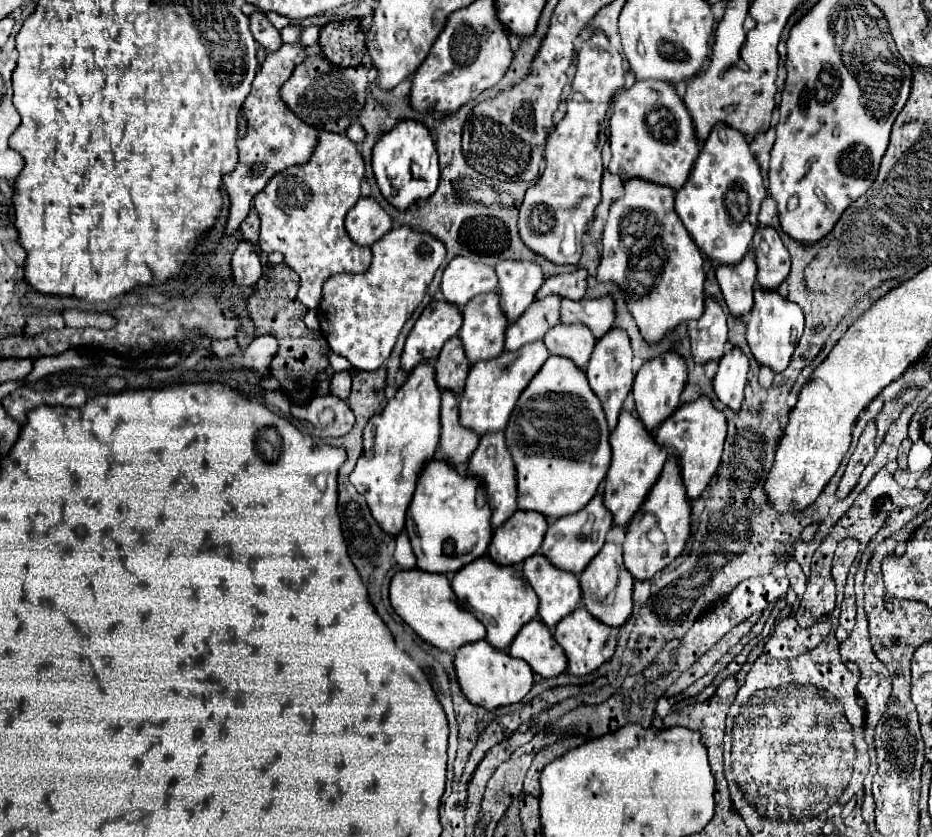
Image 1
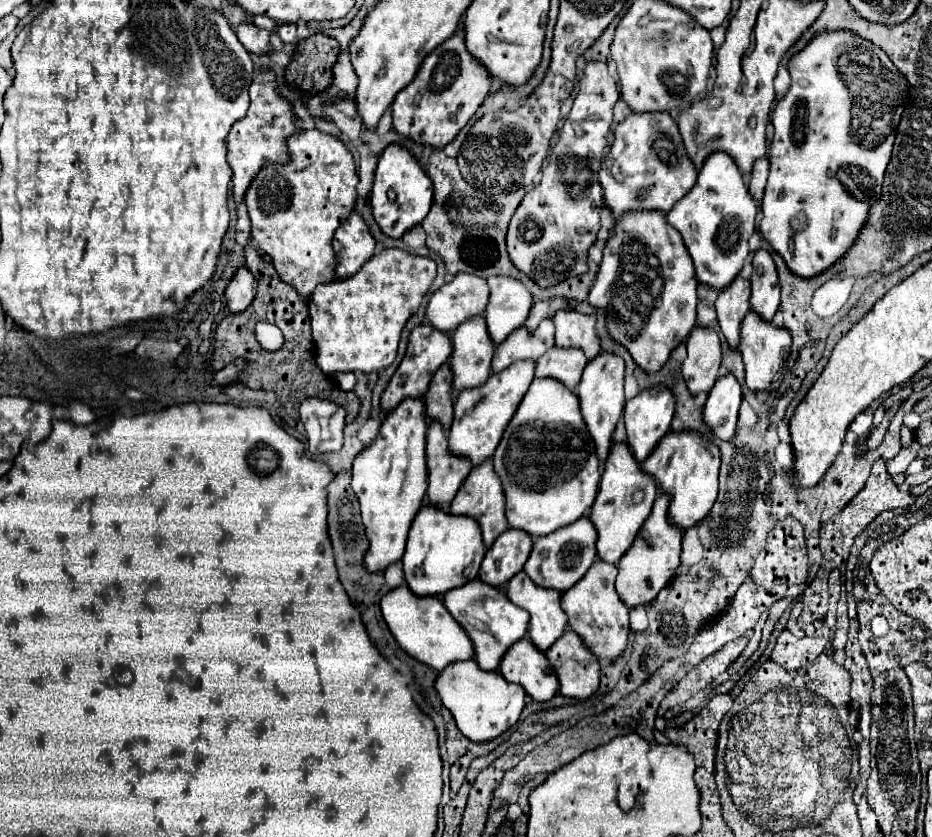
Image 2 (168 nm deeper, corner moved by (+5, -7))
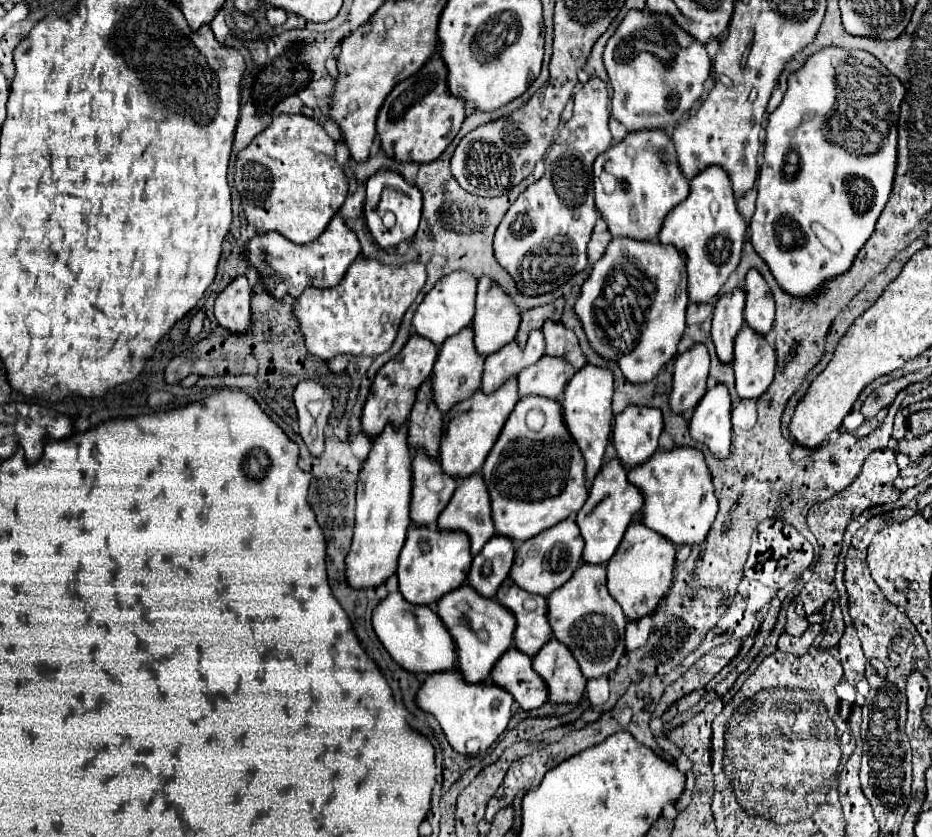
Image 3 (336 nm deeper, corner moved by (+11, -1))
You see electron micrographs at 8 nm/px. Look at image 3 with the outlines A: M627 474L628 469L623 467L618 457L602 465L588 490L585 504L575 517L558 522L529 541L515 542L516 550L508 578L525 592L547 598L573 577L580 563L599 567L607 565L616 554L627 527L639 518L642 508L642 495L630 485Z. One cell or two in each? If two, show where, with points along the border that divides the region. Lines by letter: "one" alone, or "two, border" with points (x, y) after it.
A: two, border (574, 517), (573, 521), (579, 530), (583, 542), (581, 551), (582, 562)

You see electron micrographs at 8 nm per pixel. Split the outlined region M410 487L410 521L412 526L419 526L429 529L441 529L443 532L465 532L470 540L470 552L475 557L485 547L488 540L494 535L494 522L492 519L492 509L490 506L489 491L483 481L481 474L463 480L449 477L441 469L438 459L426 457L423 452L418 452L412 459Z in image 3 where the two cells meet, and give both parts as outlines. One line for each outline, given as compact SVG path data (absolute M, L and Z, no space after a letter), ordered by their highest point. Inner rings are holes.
M418 452L412 459L410 487L410 521L412 526L436 527L438 516L445 509L458 486L458 479L441 469L438 459Z
M480 473L458 481L453 497L449 500L441 515L438 516L436 528L441 529L443 532L465 532L470 540L470 552L474 557L481 552L487 541L493 538L494 522L490 496Z

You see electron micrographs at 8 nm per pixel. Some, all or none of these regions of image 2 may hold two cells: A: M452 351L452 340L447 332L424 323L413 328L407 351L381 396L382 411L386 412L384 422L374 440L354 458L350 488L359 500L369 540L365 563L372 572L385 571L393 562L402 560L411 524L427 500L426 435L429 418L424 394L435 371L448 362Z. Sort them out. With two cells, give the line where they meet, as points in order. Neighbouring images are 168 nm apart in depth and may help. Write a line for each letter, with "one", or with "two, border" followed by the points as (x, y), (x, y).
A: two, border (423, 397), (405, 397), (386, 412)

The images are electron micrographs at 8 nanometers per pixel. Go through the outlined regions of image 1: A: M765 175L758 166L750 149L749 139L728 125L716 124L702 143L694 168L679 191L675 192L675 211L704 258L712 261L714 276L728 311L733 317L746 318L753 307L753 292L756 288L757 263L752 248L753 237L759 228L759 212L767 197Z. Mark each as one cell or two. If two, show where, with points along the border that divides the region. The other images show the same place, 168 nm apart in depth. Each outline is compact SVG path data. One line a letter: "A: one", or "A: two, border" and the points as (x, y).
A: two, border (751, 247), (738, 262), (716, 266)

